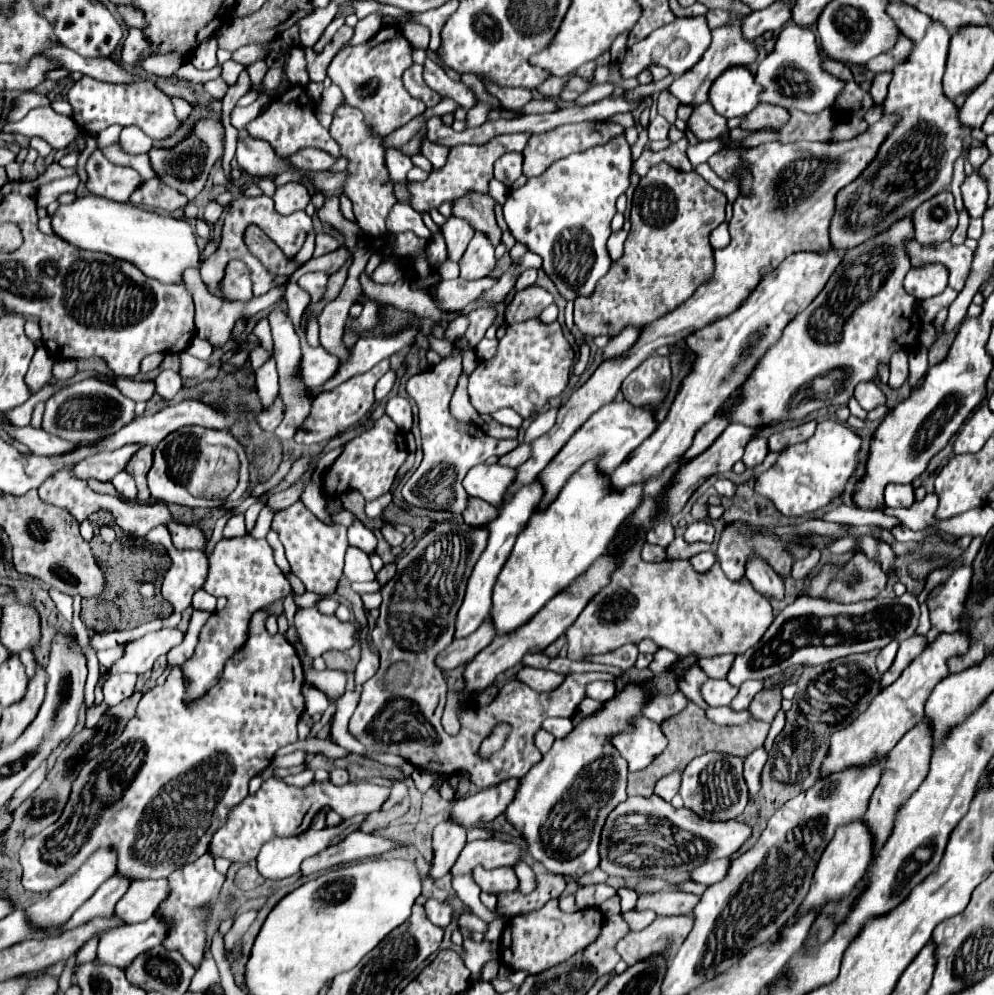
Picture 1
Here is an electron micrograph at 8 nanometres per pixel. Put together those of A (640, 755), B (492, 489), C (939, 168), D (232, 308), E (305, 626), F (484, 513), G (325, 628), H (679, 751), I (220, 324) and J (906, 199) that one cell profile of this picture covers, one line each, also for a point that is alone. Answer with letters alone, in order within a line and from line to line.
A
B
C J
D I
E G
F
H

